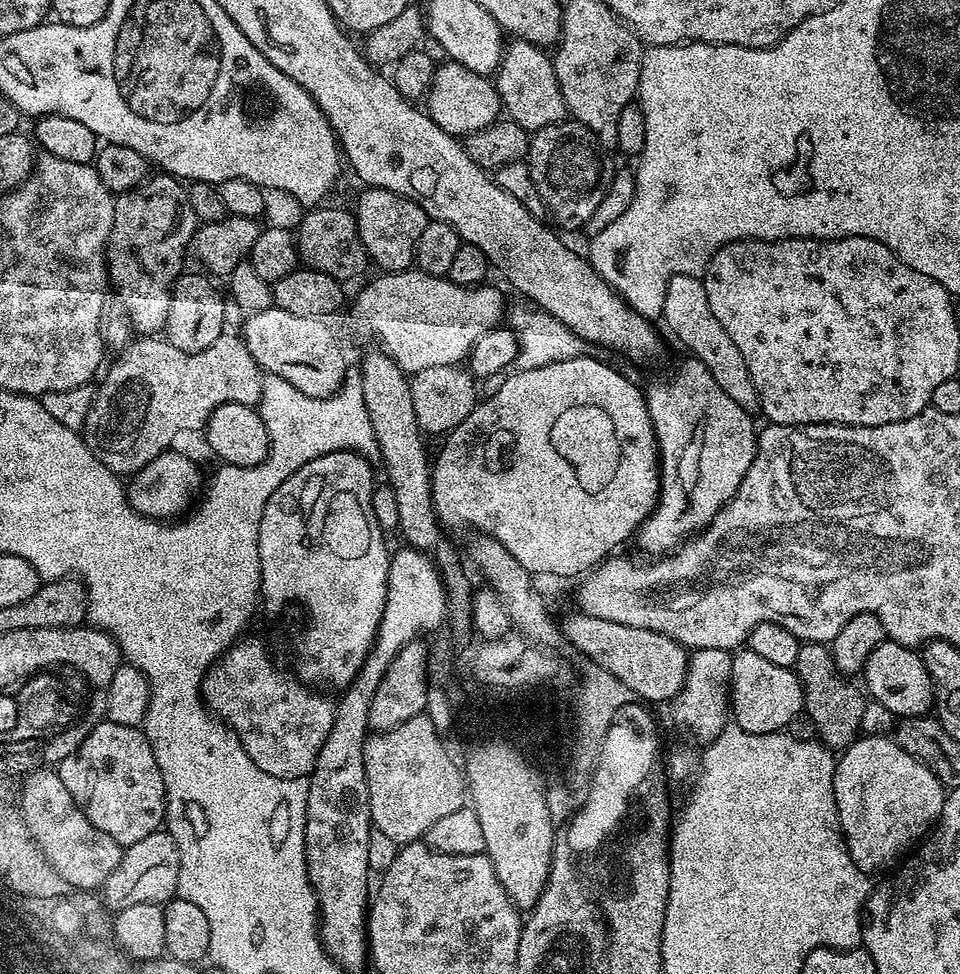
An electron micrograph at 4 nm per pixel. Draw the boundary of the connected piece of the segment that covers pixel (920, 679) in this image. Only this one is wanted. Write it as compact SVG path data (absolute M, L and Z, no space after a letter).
M885 638L873 650L870 658L866 658L862 679L867 695L875 703L886 706L886 710L890 710L893 717L927 716L933 711L932 679L924 665L923 655L915 648L907 648Z

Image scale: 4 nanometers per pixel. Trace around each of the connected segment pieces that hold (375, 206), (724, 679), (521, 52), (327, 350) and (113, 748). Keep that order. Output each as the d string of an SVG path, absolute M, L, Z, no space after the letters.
M365 187L363 191L360 201L354 207L354 215L365 257L371 263L373 260L385 273L411 269L416 255L416 243L422 230L426 230L429 216L422 210L422 206L390 190Z
M697 648L688 657L686 679L671 701L672 716L688 732L710 742L730 722L733 655L724 648Z
M513 39L500 57L500 66L494 73L494 83L507 119L525 128L529 134L551 124L559 124L568 116L568 107L554 74L552 56L537 44Z
M275 306L249 313L240 334L261 371L277 374L310 398L333 396L348 373L342 348L325 319L303 318Z
M105 718L100 724L88 731L88 736L77 747L76 752L58 765L58 771L66 790L70 790L70 798L102 830L102 834L110 834L114 842L127 846L134 842L142 842L146 834L161 831L165 823L166 790L162 782L162 770L158 770L158 758L154 758L152 743L140 728L122 726L118 722Z

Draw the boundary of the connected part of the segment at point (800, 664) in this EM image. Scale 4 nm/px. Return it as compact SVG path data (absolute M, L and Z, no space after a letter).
M801 643L794 671L797 678L804 683L804 712L813 719L819 743L829 750L848 748L861 735L865 693L848 681L851 679L836 671L828 644Z

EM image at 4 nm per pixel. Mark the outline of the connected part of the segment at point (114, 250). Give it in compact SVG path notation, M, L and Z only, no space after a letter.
M152 174L144 183L132 188L129 192L121 192L115 197L114 222L110 226L106 263L108 278L114 292L120 295L123 315L127 316L136 334L163 333L166 314L170 314L170 298L176 279L185 271L184 248L192 243L196 235L198 221L194 210L190 210L188 189L177 177L167 174Z

